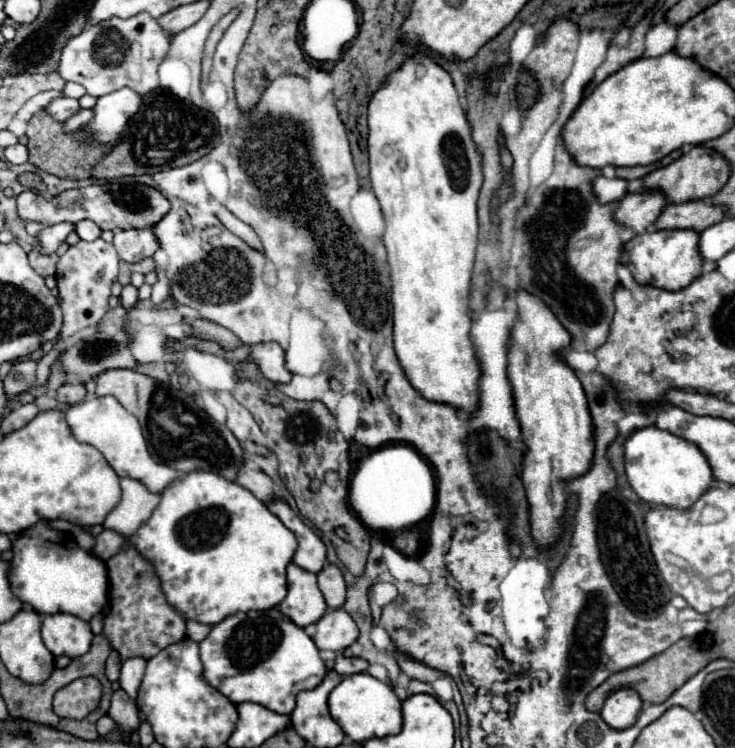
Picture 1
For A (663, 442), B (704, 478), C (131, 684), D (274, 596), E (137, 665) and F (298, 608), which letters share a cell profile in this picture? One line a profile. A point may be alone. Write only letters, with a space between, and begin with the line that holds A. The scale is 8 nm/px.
A B
C E
D
F

